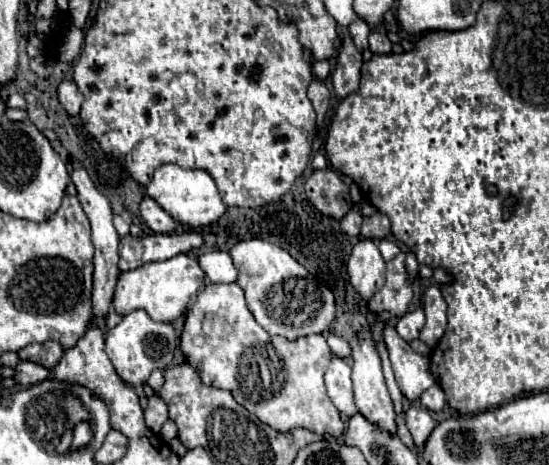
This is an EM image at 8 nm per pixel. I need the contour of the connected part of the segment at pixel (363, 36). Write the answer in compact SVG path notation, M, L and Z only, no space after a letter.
M356 19L350 27L348 27L350 35L352 35L352 41L356 43L356 49L358 51L366 51L368 49L368 35L370 35L370 27L362 21L362 19Z

